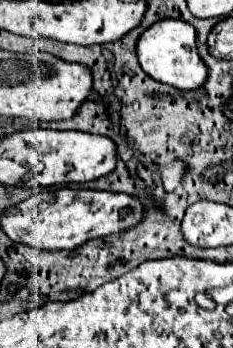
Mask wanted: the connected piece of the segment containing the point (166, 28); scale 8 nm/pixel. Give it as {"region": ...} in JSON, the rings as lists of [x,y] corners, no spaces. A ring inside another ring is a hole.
{"region":[[[162,19],[152,23],[136,43],[140,67],[156,81],[178,89],[196,89],[206,81],[206,65],[196,51],[196,29],[180,19]]]}

